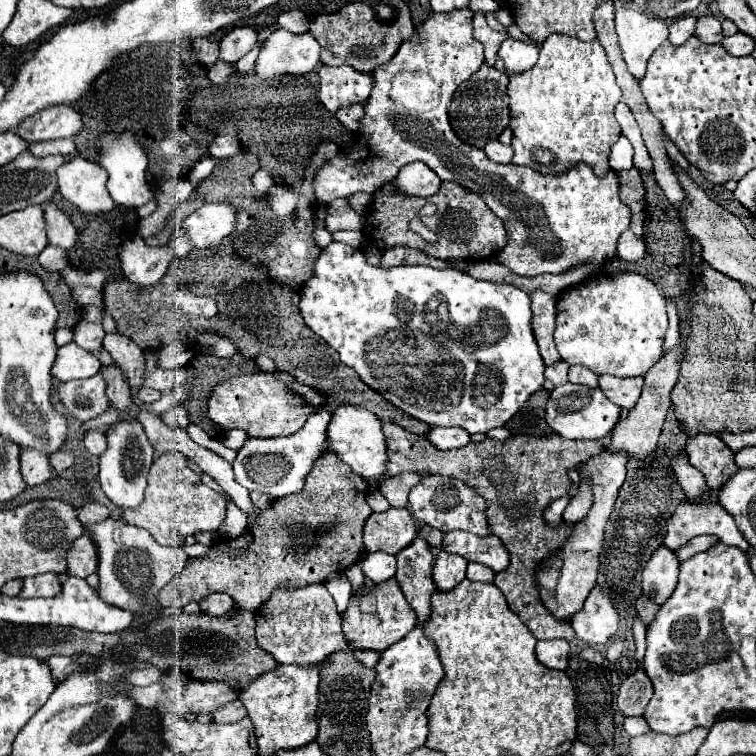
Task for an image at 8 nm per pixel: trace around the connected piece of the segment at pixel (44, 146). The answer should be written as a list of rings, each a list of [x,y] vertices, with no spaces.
[[[47,140],[29,144],[29,152],[33,156],[51,156],[51,154],[71,154],[75,150],[73,140]]]

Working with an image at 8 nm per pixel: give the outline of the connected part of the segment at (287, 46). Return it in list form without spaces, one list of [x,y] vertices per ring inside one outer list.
[[[277,28],[263,42],[255,74],[261,80],[281,80],[283,76],[305,76],[313,72],[319,64],[321,46],[311,32],[293,34],[289,30]]]

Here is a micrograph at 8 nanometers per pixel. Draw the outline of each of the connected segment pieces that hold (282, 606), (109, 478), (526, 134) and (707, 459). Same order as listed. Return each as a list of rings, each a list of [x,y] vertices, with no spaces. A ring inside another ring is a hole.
[[[311,584],[297,590],[275,590],[275,594],[255,614],[257,644],[279,664],[311,668],[321,664],[329,654],[349,646],[349,640],[341,630],[335,602],[323,584]]]
[[[121,422],[107,434],[107,450],[99,462],[99,482],[105,496],[121,510],[139,508],[143,492],[147,488],[147,474],[153,464],[153,448],[147,442],[143,426],[139,422]]]
[[[551,34],[539,46],[539,58],[536,65],[527,74],[513,74],[509,76],[507,94],[511,98],[509,110],[511,120],[509,128],[513,130],[513,164],[529,166],[545,176],[559,176],[567,174],[579,164],[587,164],[593,168],[597,176],[605,176],[609,166],[609,152],[611,144],[617,142],[621,136],[619,122],[613,116],[615,104],[621,100],[621,88],[615,82],[615,74],[611,64],[607,62],[607,54],[597,40],[583,42],[579,38]]]
[[[699,434],[689,438],[687,448],[685,448],[689,462],[703,472],[707,486],[711,490],[719,490],[719,486],[737,472],[737,466],[733,462],[733,452],[719,440],[717,436],[711,434]]]

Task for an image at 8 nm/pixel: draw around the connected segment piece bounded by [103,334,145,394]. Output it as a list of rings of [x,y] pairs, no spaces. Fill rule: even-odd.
[[[105,334],[103,348],[113,356],[115,364],[123,370],[123,376],[129,382],[131,394],[139,392],[143,388],[143,374],[145,374],[143,350],[121,334]]]

